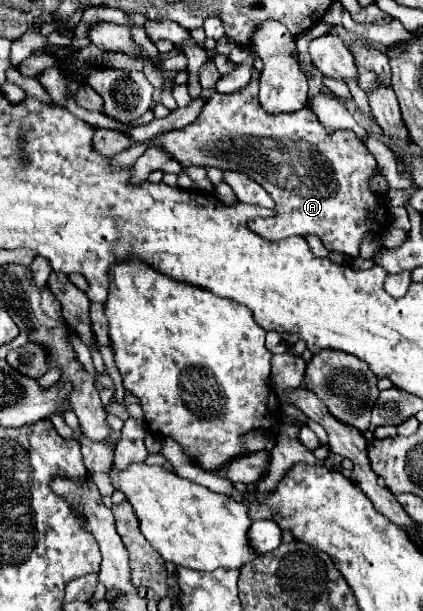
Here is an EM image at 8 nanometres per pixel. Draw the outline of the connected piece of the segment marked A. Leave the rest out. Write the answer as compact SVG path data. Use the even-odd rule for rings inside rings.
M252 78L246 88L234 94L212 94L192 124L160 134L152 138L150 144L166 148L182 164L182 168L188 168L190 164L214 166L220 170L246 172L254 178L276 202L276 214L272 218L250 222L250 228L260 232L266 240L282 240L294 234L314 234L330 252L338 250L348 256L358 256L362 236L372 230L382 232L388 224L388 212L382 198L372 194L368 188L366 172L376 170L376 160L368 152L366 144L352 130L328 132L310 108L290 114L268 114L258 100L258 78Z

